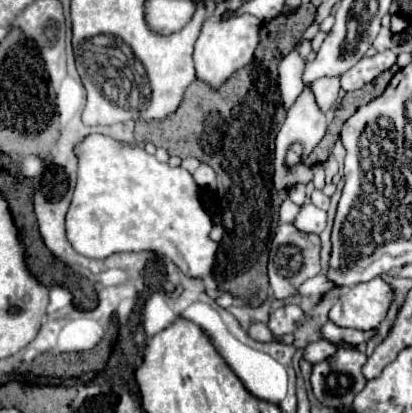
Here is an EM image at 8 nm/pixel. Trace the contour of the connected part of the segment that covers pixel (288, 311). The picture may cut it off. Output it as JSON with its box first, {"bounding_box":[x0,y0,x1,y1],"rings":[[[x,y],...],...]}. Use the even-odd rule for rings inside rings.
{"bounding_box":[269,306,305,336],"rings":[[[283,306],[279,310],[275,310],[269,318],[269,328],[273,334],[283,336],[283,334],[291,334],[297,330],[297,326],[301,324],[301,320],[305,318],[305,312],[299,306]]]}

